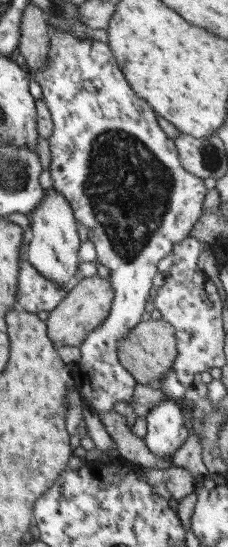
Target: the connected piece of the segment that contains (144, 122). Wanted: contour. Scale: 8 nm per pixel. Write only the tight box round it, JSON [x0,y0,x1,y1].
[30,21,206,414]

